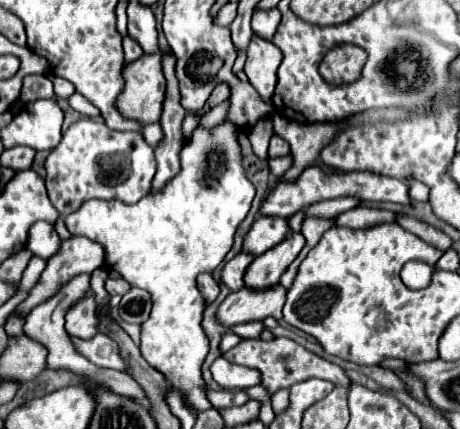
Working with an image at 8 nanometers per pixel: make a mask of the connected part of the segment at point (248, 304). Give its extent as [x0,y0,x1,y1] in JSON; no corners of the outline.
[217,284,287,326]

